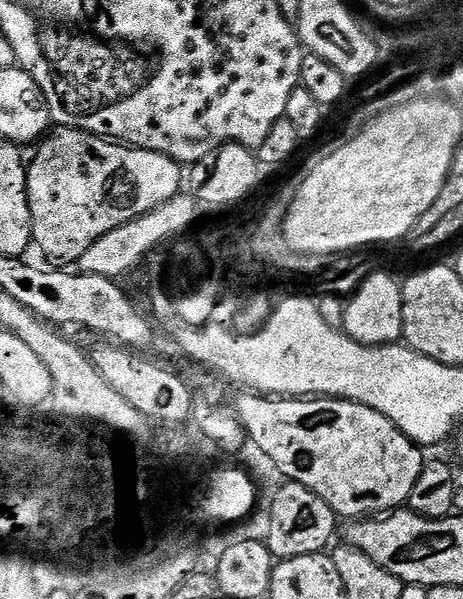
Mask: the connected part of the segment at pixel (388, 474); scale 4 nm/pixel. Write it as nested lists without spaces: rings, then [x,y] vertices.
[[[240,392],[234,413],[247,440],[254,441],[274,460],[285,479],[297,482],[322,496],[341,519],[363,520],[401,509],[418,480],[426,461],[425,451],[408,439],[382,412],[374,412],[361,402],[339,398],[313,397],[311,400],[273,400],[255,392]]]

